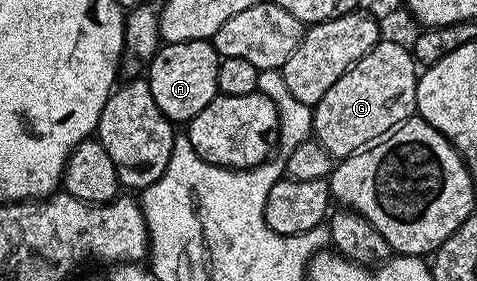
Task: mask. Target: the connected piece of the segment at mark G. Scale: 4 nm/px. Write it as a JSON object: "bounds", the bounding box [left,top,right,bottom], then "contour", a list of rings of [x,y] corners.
{"bounds":[311,37,420,161],"contour":[[[387,37],[380,38],[377,45],[373,45],[373,49],[369,49],[369,53],[365,53],[365,57],[361,57],[361,61],[357,61],[357,65],[353,65],[341,77],[337,77],[337,81],[325,93],[325,97],[321,97],[321,101],[317,101],[311,112],[311,129],[315,142],[320,143],[323,148],[331,154],[332,160],[338,161],[347,159],[350,155],[354,155],[357,151],[362,151],[364,147],[370,147],[372,143],[379,142],[385,135],[391,134],[396,127],[399,127],[406,119],[412,118],[416,114],[415,98],[417,97],[417,85],[419,84],[420,72],[417,70],[415,56],[412,55],[410,46],[402,47],[399,43],[394,43],[393,40]]]}

